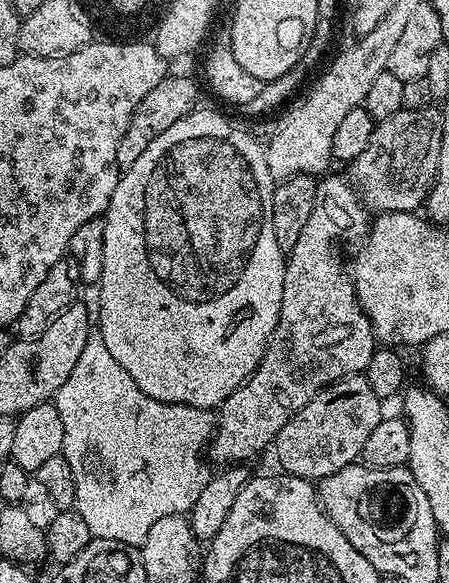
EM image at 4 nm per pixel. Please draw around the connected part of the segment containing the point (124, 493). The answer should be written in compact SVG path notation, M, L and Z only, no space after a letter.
M99 332L89 333L85 347L78 355L78 364L74 364L74 372L70 372L66 384L62 384L62 388L58 388L54 401L58 408L58 416L62 416L62 453L70 464L70 472L74 472L74 480L76 481L74 509L82 516L82 520L86 520L93 538L118 540L122 544L130 544L139 548L146 540L146 532L150 532L150 528L154 528L154 524L159 518L171 514L183 515L191 510L200 487L210 477L209 463L204 455L214 429L214 418L209 411L199 410L193 406L178 404L177 402L159 402L146 396L146 392L142 392L142 388L138 388L138 384L134 384L134 380L130 380L130 372L126 372L126 368L122 368L122 364L118 364L118 360L114 360L114 356L110 356Z

